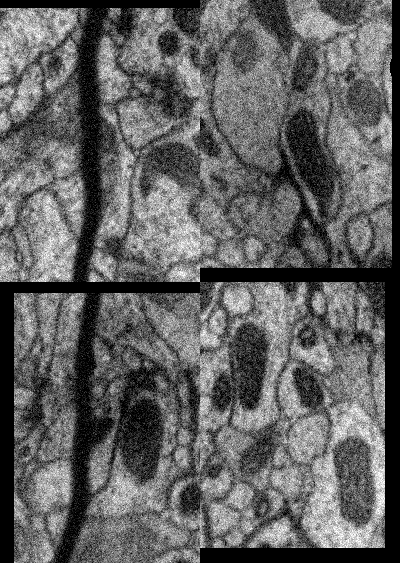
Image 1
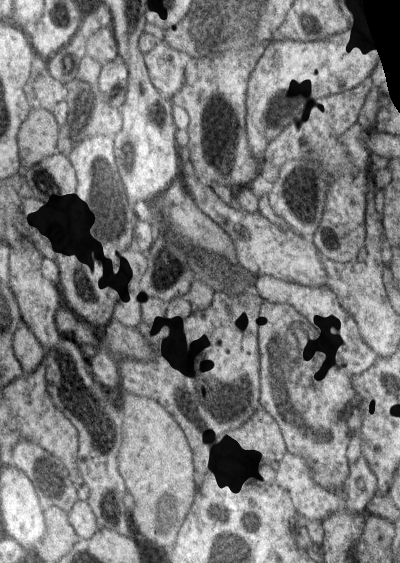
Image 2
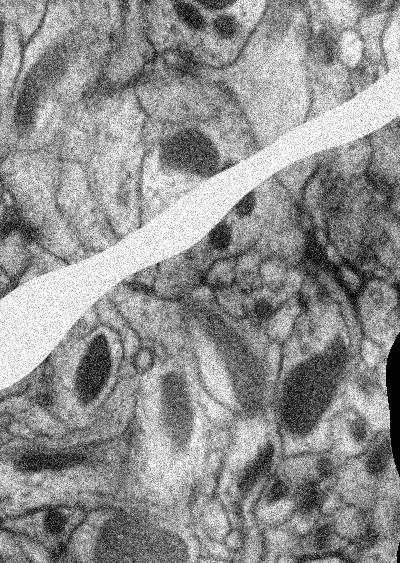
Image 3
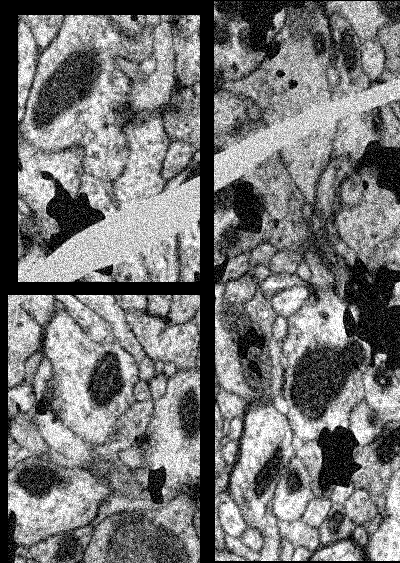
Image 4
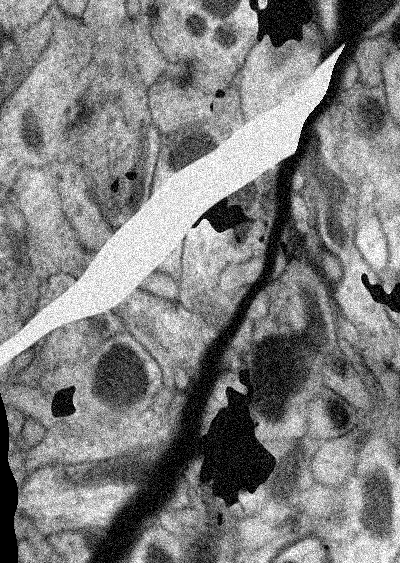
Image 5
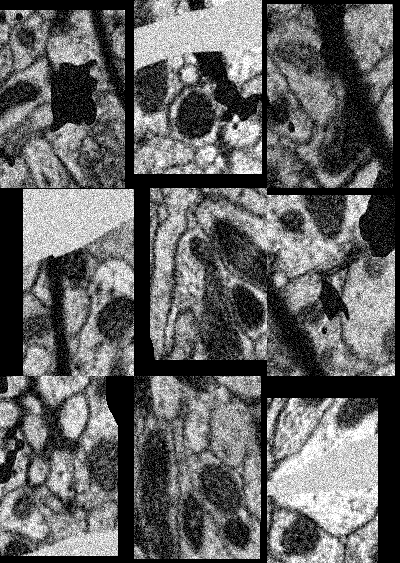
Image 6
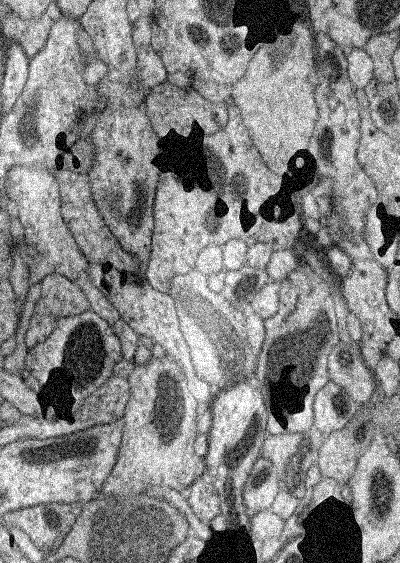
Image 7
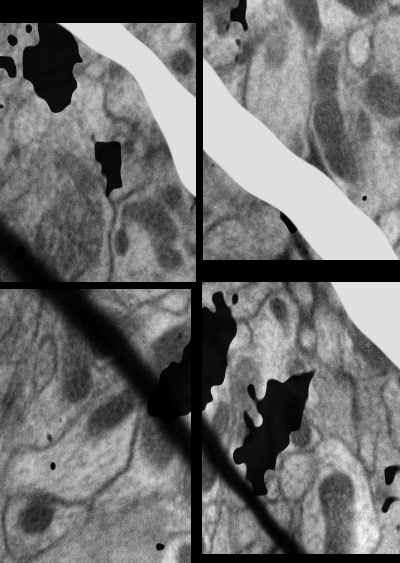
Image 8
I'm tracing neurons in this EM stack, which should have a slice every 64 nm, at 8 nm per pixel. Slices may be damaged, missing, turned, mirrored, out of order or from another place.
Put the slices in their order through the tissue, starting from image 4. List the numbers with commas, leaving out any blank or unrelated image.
4, 3, 7, 5, 2, 1, 8, 6

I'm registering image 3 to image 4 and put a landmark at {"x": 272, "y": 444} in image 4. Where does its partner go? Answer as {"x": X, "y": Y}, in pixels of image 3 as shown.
{"x": 261, "y": 454}

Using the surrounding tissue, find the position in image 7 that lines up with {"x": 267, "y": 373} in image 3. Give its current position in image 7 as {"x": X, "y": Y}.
{"x": 251, "y": 345}

